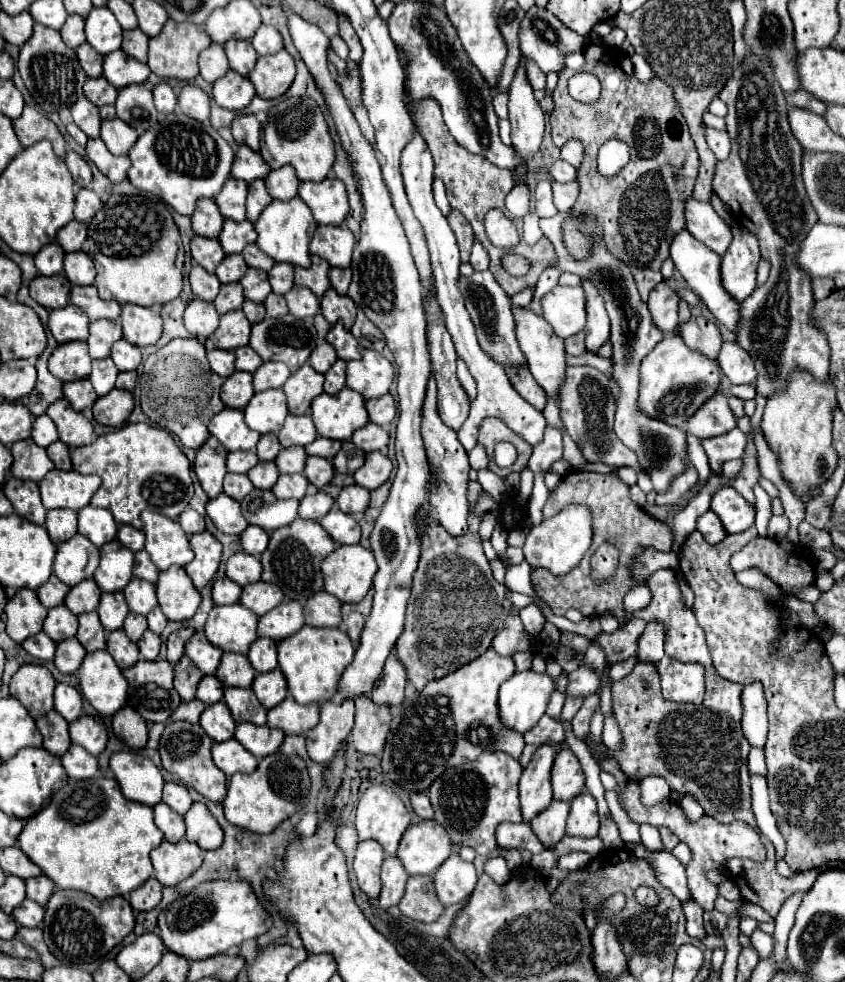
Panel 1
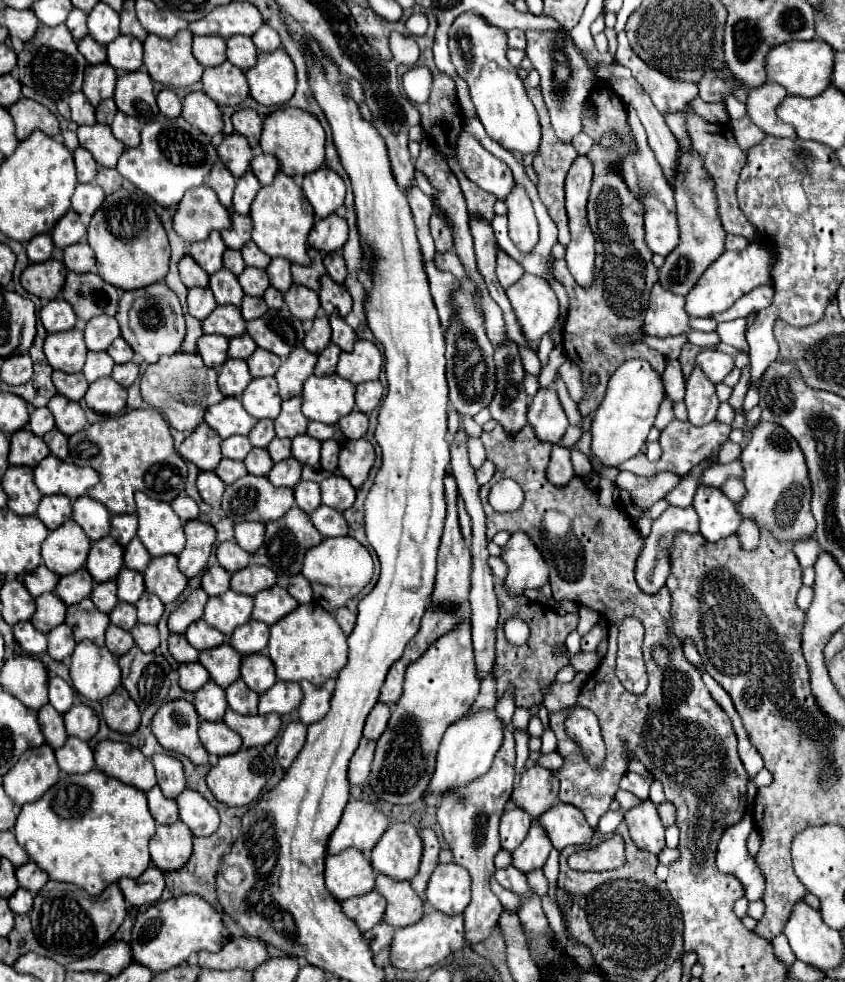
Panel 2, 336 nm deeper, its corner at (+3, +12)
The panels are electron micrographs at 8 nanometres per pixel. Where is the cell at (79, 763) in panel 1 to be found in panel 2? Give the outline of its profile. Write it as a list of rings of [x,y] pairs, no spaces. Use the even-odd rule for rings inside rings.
[[[68,737],[64,747],[56,749],[56,759],[58,759],[60,769],[68,775],[94,769],[94,755],[92,755],[90,745],[76,737]]]

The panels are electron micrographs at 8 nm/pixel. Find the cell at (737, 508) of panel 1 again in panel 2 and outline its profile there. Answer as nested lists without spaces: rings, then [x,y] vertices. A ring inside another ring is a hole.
[[[698,487],[692,507],[700,519],[700,535],[706,541],[720,541],[740,527],[742,519],[730,499],[718,487]]]

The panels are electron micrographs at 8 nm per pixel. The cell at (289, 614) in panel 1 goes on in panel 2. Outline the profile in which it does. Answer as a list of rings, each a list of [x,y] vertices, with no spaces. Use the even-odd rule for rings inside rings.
[[[274,585],[274,587],[264,589],[258,595],[254,595],[252,619],[262,621],[266,625],[274,625],[276,621],[280,621],[284,615],[288,615],[296,607],[298,607],[296,599],[290,597],[290,593],[286,589]]]

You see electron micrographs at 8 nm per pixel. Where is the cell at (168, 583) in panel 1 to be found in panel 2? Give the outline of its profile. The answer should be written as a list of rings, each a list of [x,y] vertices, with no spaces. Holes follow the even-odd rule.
[[[176,555],[154,557],[144,571],[146,589],[160,597],[162,603],[172,603],[186,589],[188,579],[178,569]]]

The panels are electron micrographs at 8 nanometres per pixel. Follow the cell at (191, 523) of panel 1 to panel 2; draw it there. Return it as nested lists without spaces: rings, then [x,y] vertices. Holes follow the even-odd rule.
[[[178,495],[170,505],[182,521],[190,521],[190,519],[198,517],[198,505],[188,495]]]

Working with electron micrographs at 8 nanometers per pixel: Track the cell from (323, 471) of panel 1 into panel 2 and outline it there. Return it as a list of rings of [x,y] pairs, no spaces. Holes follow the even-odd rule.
[[[296,435],[292,439],[292,457],[302,465],[316,467],[320,463],[320,441],[312,439],[310,435]]]

